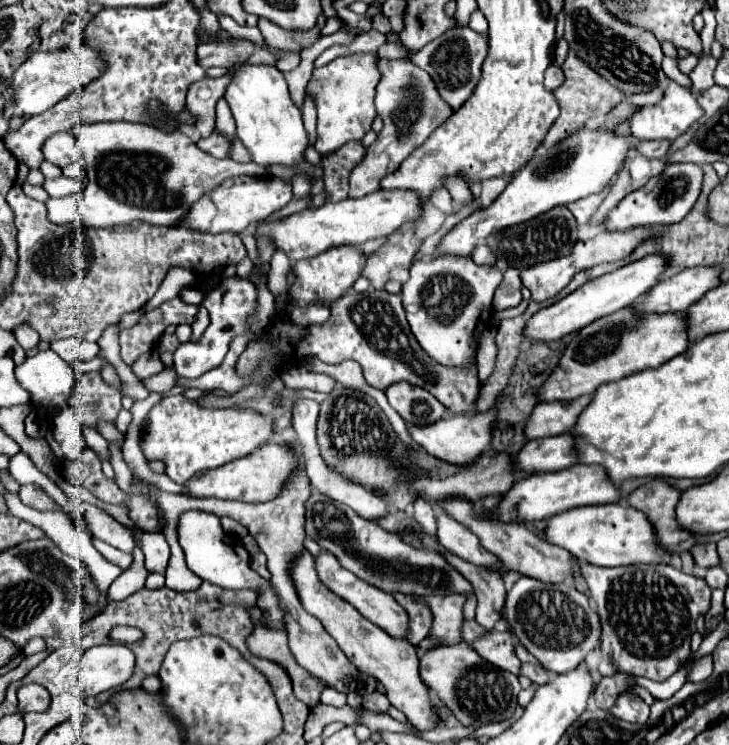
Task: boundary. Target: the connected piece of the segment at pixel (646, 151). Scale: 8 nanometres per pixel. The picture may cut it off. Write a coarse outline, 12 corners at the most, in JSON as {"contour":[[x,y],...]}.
{"contour":[[640,141],[636,151],[648,159],[666,155],[668,141]]}

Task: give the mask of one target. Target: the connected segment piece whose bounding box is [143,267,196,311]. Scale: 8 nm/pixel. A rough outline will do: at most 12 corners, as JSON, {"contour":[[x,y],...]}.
{"contour":[[171,267],[154,297],[143,307],[157,308],[193,284],[190,269]]}

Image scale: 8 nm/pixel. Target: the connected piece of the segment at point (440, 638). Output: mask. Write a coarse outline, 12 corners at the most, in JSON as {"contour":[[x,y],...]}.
{"contour":[[468,596],[418,597],[432,611],[430,639],[462,641]]}

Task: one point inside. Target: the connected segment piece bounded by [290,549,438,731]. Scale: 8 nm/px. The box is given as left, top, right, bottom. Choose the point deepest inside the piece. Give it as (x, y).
(372, 650)

